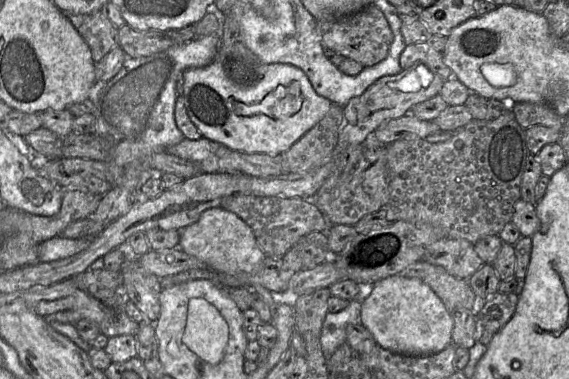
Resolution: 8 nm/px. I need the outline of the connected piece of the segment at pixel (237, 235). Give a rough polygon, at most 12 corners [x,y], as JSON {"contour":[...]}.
{"contour":[[221,207],[177,230],[178,248],[217,273],[266,257],[251,227]]}

